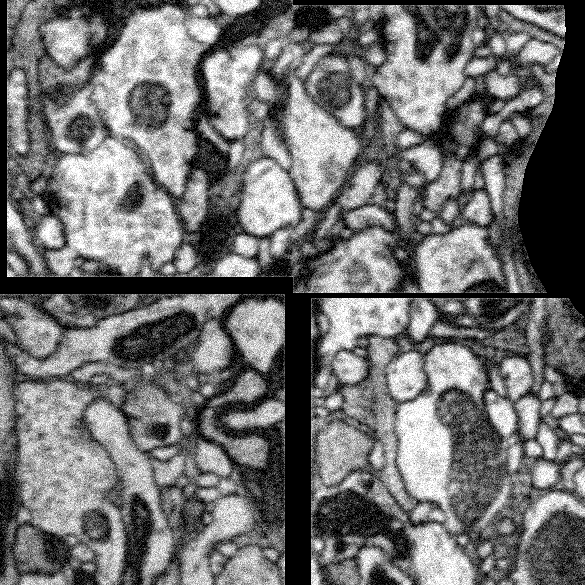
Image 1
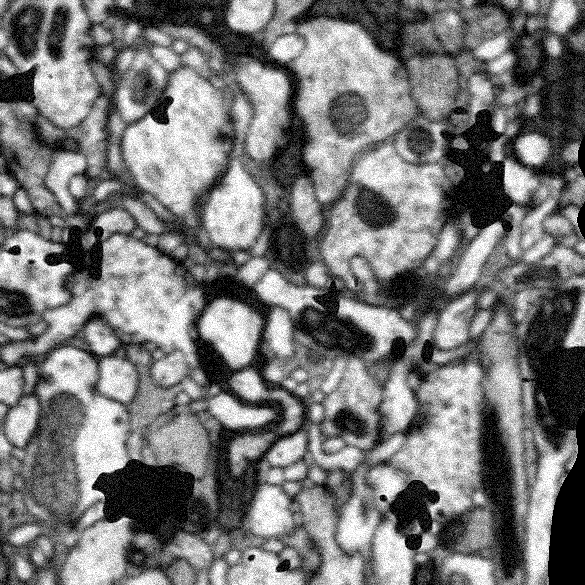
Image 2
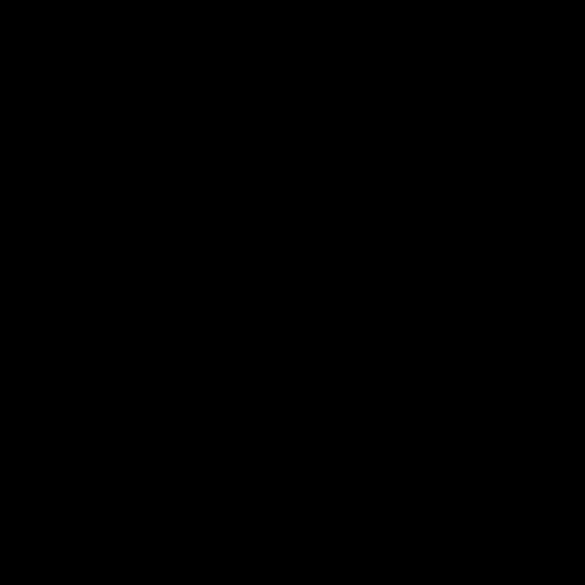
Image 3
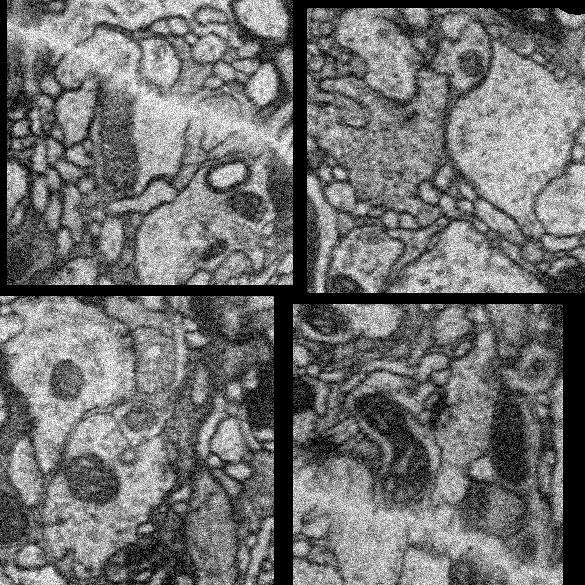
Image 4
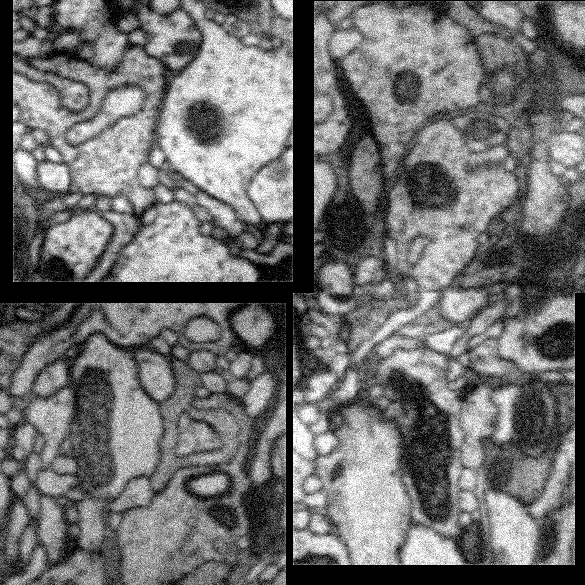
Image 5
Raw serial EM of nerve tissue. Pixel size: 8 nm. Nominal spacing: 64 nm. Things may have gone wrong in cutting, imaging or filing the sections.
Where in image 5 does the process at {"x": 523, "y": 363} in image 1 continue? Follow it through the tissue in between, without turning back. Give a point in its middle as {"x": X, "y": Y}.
{"x": 57, "y": 376}

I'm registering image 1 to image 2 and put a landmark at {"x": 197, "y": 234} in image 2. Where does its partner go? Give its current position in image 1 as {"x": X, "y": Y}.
{"x": 293, "y": 235}

